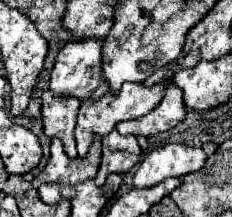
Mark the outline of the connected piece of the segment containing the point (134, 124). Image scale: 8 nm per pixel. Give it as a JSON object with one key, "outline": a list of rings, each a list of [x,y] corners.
{"outline":[[[168,84],[168,90],[162,98],[162,102],[148,114],[126,120],[116,126],[120,134],[132,134],[132,136],[156,136],[158,132],[174,128],[178,122],[182,122],[186,116],[186,106],[182,102],[182,90],[176,84]]]}

